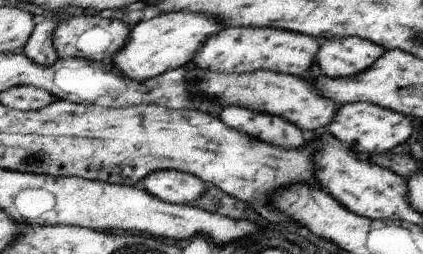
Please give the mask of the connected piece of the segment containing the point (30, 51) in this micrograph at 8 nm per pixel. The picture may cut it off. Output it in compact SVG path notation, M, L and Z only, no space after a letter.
M49 19L49 21L37 23L33 35L21 47L21 53L25 57L29 57L33 63L43 65L43 67L51 67L51 65L55 65L55 61L59 61L59 57L53 49L53 43L51 43L51 33L53 33L57 21L59 19Z

